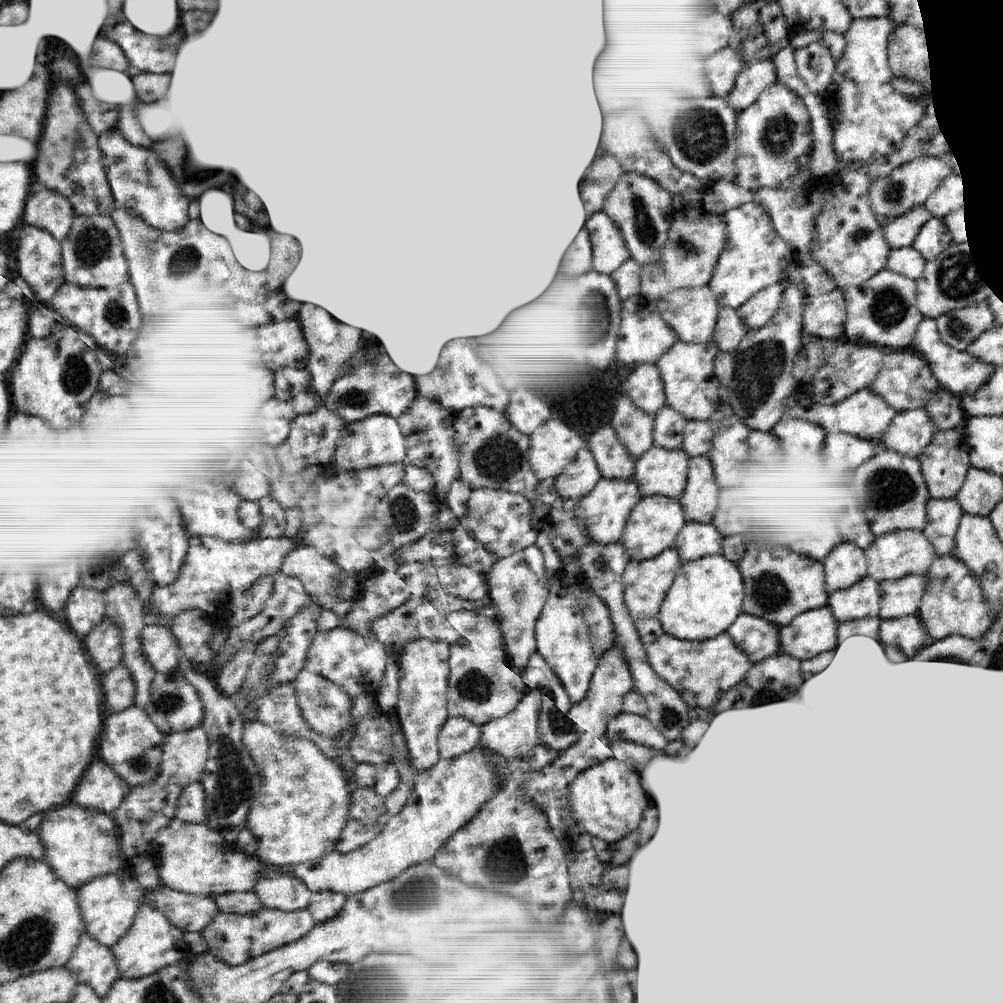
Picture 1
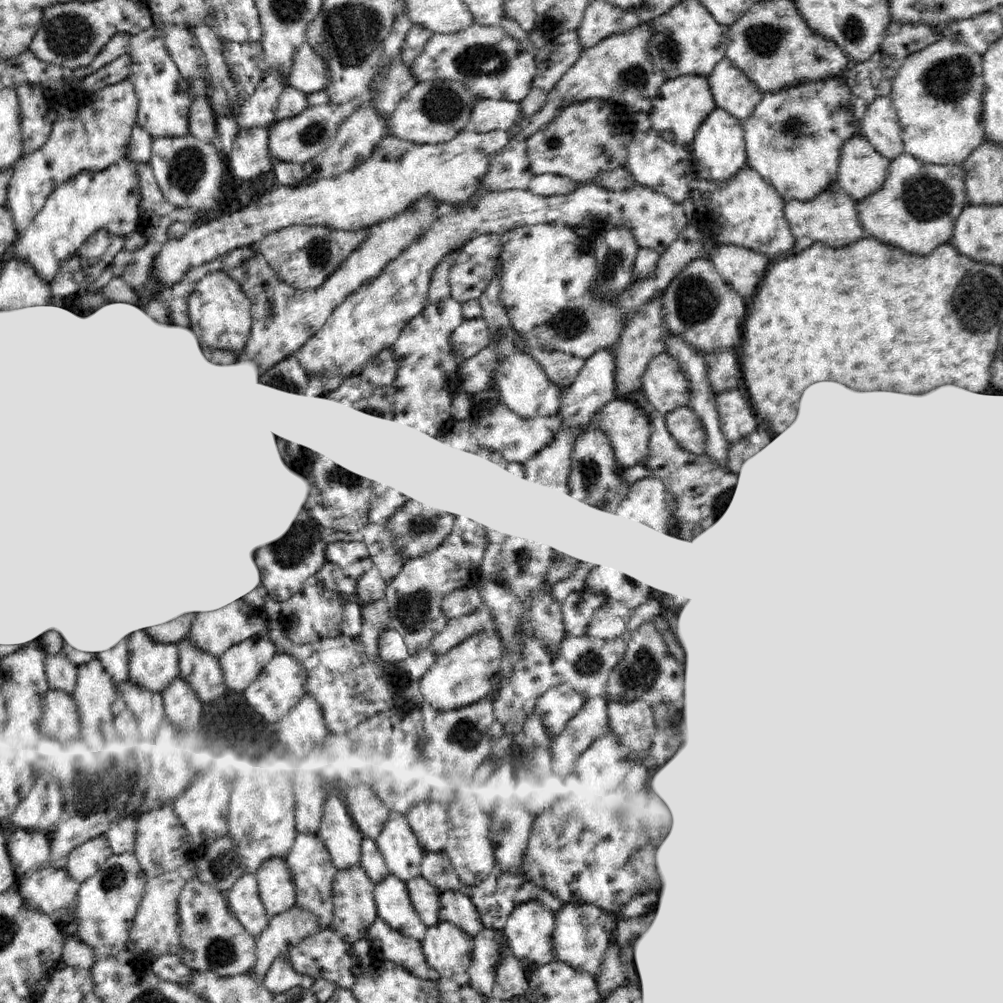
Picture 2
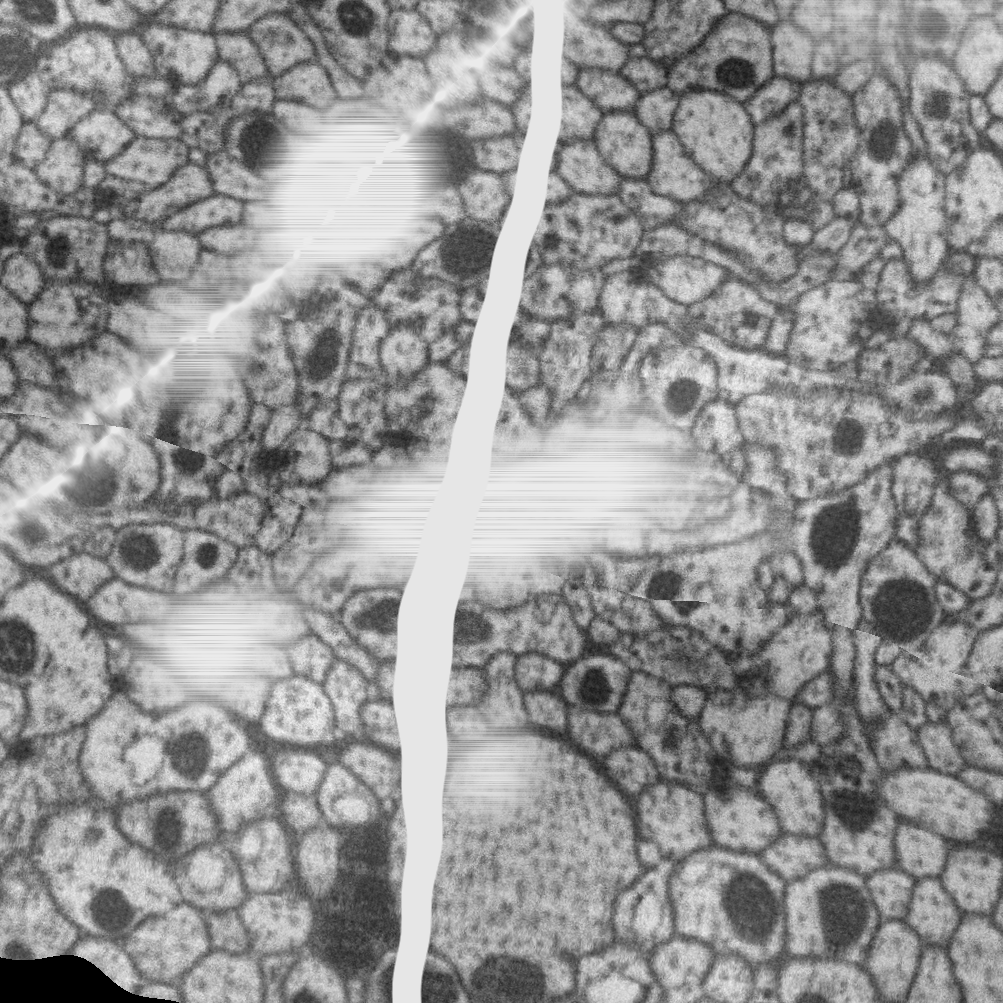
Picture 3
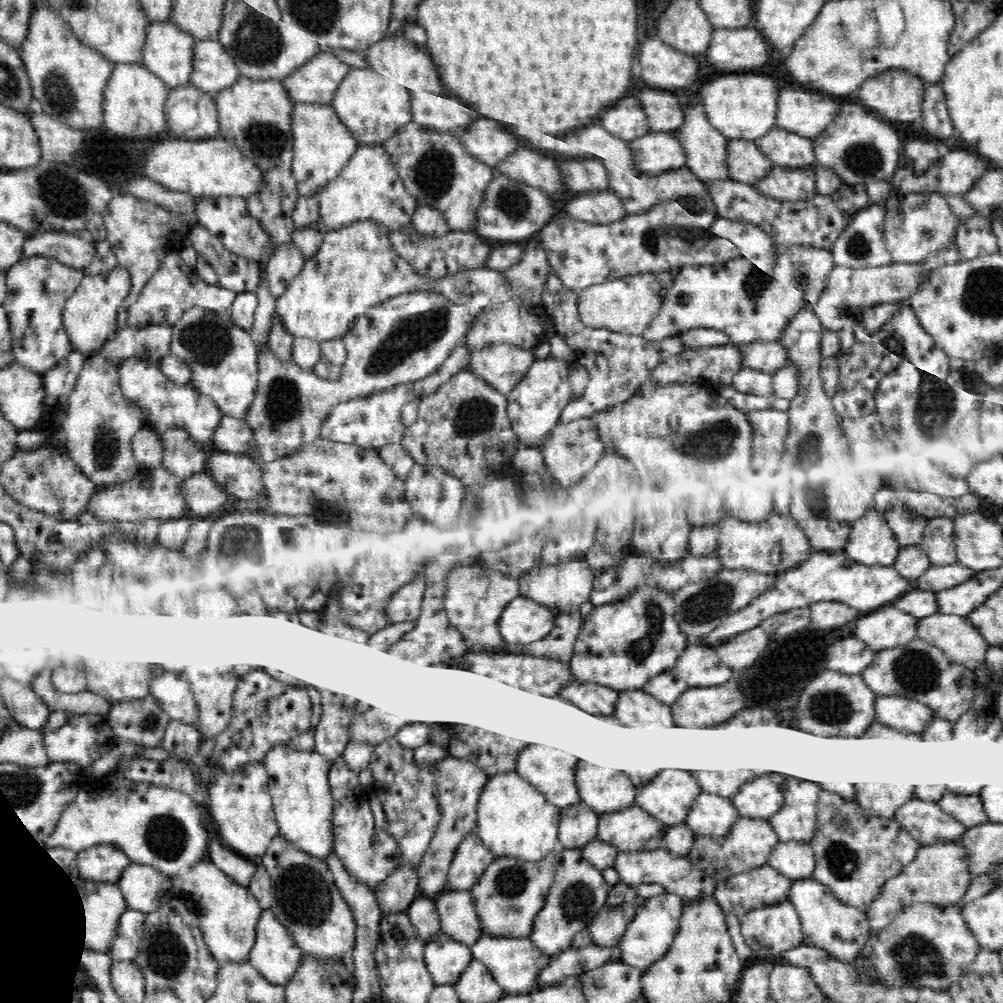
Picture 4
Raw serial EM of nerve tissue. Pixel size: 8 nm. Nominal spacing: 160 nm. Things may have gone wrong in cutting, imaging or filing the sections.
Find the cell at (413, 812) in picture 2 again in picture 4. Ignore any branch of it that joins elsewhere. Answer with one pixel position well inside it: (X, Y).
(871, 543)

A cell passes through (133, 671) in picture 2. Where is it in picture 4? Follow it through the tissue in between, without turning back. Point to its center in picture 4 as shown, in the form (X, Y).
(670, 797)

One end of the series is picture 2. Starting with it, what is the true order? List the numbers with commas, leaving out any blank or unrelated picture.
2, 1, 3, 4

